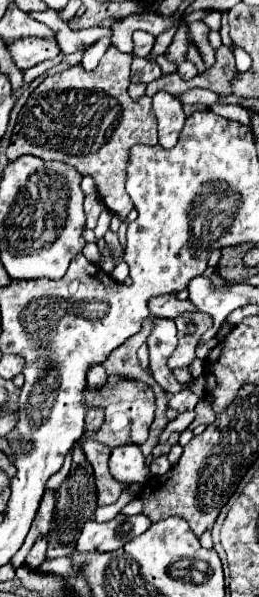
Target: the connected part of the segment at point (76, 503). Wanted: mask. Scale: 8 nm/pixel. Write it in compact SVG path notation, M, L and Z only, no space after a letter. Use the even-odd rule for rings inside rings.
M75 445L73 449L73 465L71 471L67 475L67 479L63 481L63 485L59 487L59 499L57 499L57 525L55 531L49 535L49 549L47 549L47 557L63 557L73 553L75 549L75 537L79 537L79 529L83 527L85 521L89 521L95 513L95 477L93 477L93 469L89 465L89 461L85 459L85 453L81 451L79 445Z

